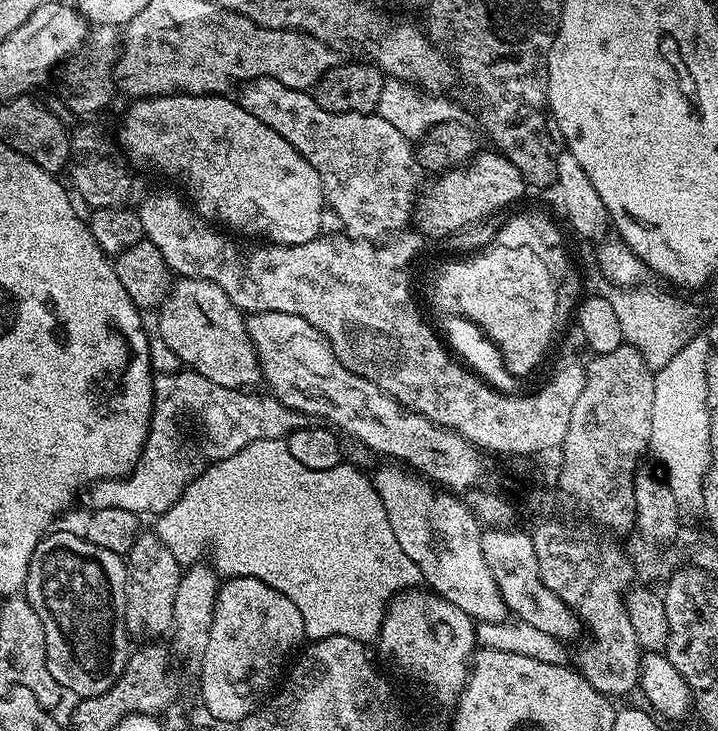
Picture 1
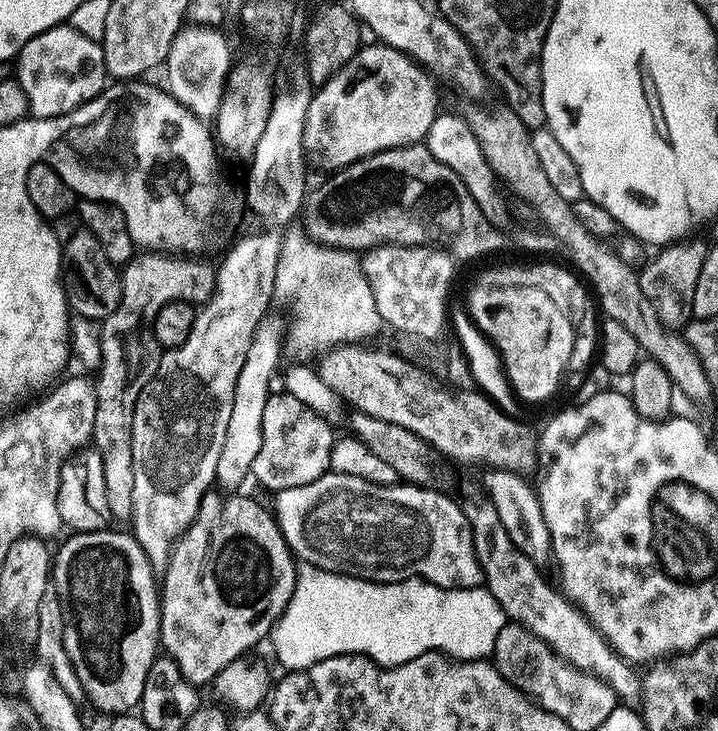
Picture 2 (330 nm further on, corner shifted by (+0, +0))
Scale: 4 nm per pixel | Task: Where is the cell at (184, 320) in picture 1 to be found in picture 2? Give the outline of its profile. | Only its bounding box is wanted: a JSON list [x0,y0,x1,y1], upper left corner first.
[251,390,334,494]

